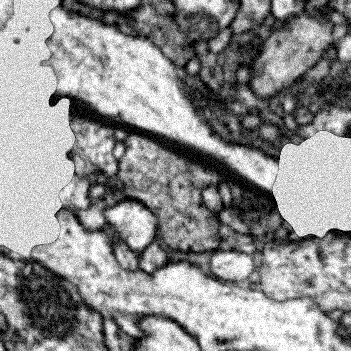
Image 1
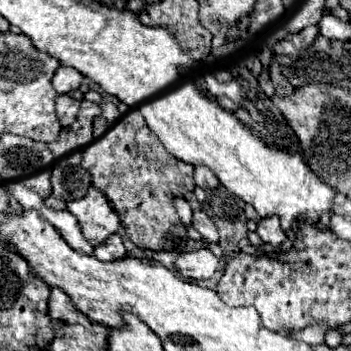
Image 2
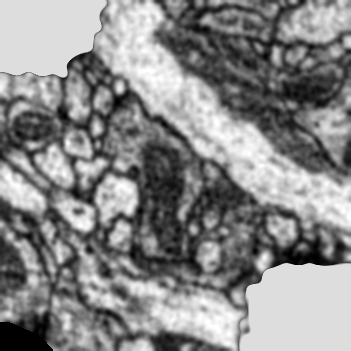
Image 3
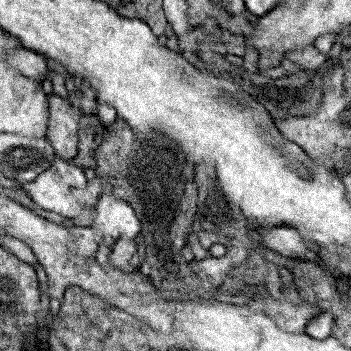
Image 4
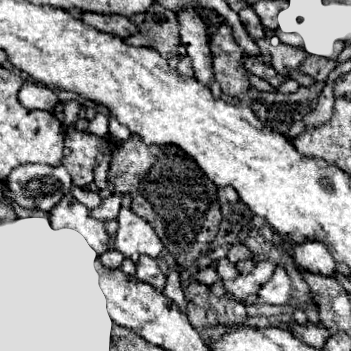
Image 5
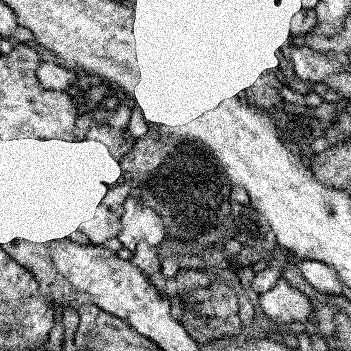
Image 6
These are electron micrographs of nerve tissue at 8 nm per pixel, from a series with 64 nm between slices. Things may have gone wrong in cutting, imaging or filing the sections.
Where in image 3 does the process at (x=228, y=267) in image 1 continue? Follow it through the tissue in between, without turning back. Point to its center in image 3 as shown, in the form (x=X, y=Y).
(x=209, y=254)

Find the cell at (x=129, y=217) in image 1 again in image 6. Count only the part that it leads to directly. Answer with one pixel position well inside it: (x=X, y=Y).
(x=140, y=223)

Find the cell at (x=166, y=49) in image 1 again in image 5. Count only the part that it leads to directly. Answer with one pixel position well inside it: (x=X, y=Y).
(x=160, y=31)

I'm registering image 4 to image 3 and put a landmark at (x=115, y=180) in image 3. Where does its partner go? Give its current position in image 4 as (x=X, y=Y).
(x=110, y=207)

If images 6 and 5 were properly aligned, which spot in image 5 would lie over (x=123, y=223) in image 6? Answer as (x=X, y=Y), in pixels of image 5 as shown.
(x=122, y=234)

